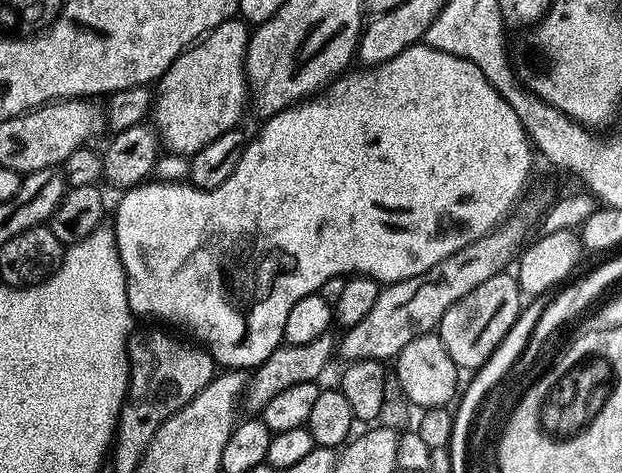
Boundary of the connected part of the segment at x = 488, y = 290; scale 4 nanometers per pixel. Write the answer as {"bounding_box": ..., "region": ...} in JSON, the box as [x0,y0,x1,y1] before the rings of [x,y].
{"bounding_box":[439,270,522,369],"region":[[[509,270],[487,278],[487,282],[475,286],[471,294],[459,298],[459,302],[455,302],[451,310],[443,314],[439,325],[439,335],[443,346],[447,346],[447,354],[451,354],[458,369],[481,368],[515,325],[522,309],[521,287],[517,284],[516,275]]]}

